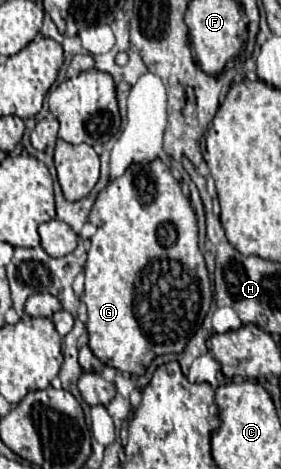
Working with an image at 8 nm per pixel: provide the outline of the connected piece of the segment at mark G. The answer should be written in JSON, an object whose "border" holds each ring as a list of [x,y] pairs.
{"border":[[[154,159],[150,163],[132,163],[120,177],[112,179],[98,193],[88,221],[96,225],[84,263],[86,287],[82,301],[88,309],[88,345],[102,363],[130,375],[142,375],[154,357],[184,349],[186,341],[202,325],[212,301],[206,261],[198,247],[196,211],[182,193],[170,165]]]}

